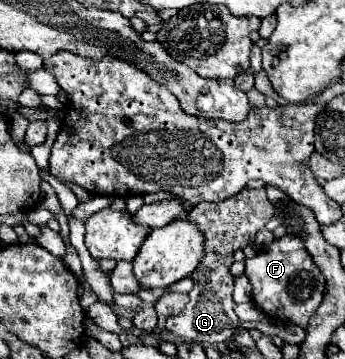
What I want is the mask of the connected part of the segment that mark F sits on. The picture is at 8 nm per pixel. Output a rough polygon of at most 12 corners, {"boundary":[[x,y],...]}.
{"boundary":[[274,239],[246,259],[252,301],[306,329],[324,275],[302,239]]}

